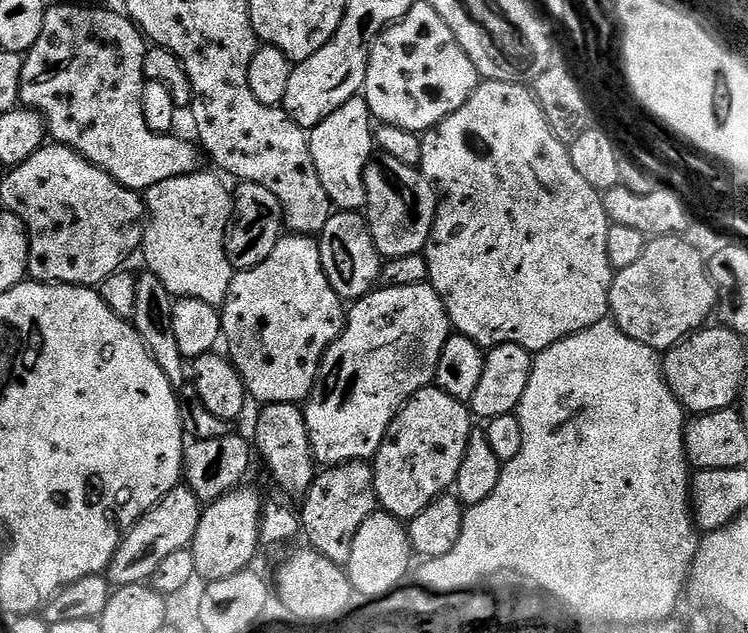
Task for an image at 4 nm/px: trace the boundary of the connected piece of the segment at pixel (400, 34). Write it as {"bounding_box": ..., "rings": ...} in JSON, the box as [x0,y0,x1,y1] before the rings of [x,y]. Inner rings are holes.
{"bounding_box":[362,2,481,134],"rings":[[[417,2],[372,44],[362,95],[380,124],[423,134],[461,108],[481,80],[442,14],[426,2]]]}

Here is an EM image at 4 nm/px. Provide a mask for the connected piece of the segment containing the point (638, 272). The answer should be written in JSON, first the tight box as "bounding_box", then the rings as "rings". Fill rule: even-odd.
{"bounding_box":[608,234,718,350],"rings":[[[676,234],[657,236],[645,243],[642,258],[638,258],[634,266],[621,268],[613,275],[608,306],[611,319],[622,330],[622,334],[634,338],[634,342],[642,342],[657,350],[667,350],[692,333],[699,332],[711,321],[708,320],[711,316],[713,319],[718,308],[716,292],[718,288],[712,283],[706,260],[692,245]]]}

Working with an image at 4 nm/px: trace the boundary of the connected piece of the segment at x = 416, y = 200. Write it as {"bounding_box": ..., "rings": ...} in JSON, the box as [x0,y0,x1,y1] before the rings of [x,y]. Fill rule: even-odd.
{"bounding_box":[364,154,438,257],"rings":[[[376,154],[369,160],[364,171],[364,185],[368,195],[368,225],[381,257],[423,253],[432,233],[438,193],[419,167],[398,162],[398,158]]]}

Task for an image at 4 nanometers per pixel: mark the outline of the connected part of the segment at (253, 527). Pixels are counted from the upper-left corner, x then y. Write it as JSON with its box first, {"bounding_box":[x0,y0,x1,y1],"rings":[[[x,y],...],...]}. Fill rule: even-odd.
{"bounding_box":[191,486,261,582],"rings":[[[241,486],[235,492],[227,492],[222,498],[211,501],[201,511],[198,530],[191,542],[196,575],[206,582],[230,578],[245,571],[256,556],[256,547],[261,547],[259,500],[248,486]]]}

